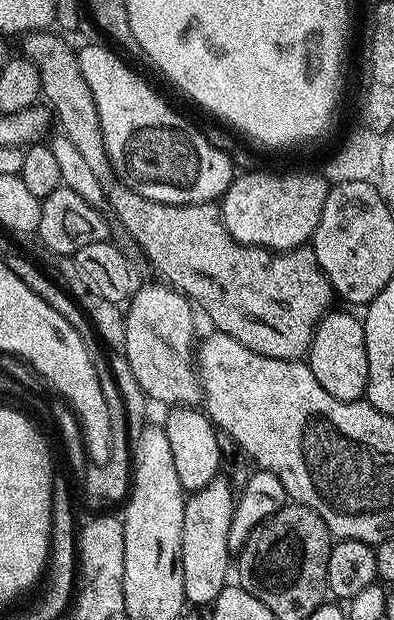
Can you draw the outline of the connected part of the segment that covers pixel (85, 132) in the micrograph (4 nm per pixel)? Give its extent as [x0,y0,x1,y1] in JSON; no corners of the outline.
[21,29,336,360]

